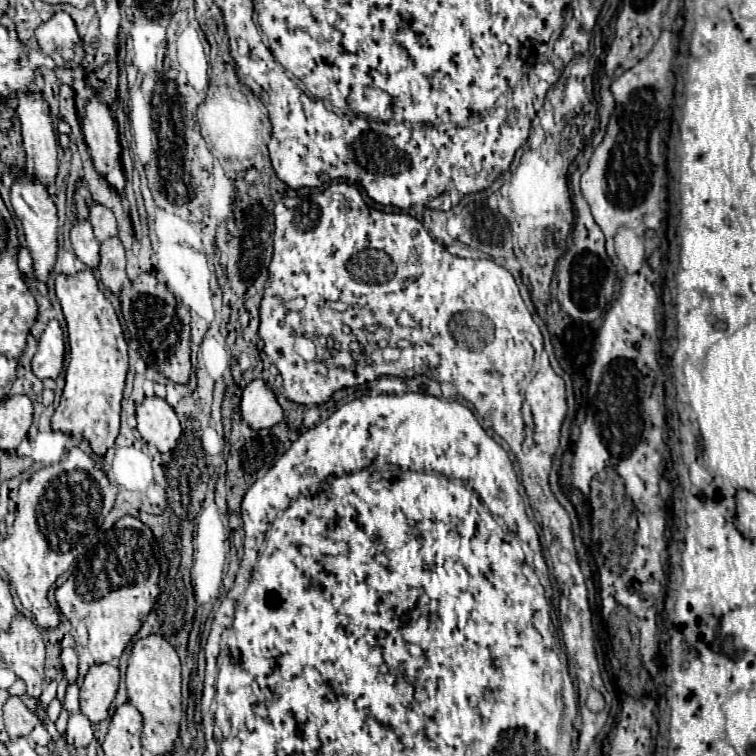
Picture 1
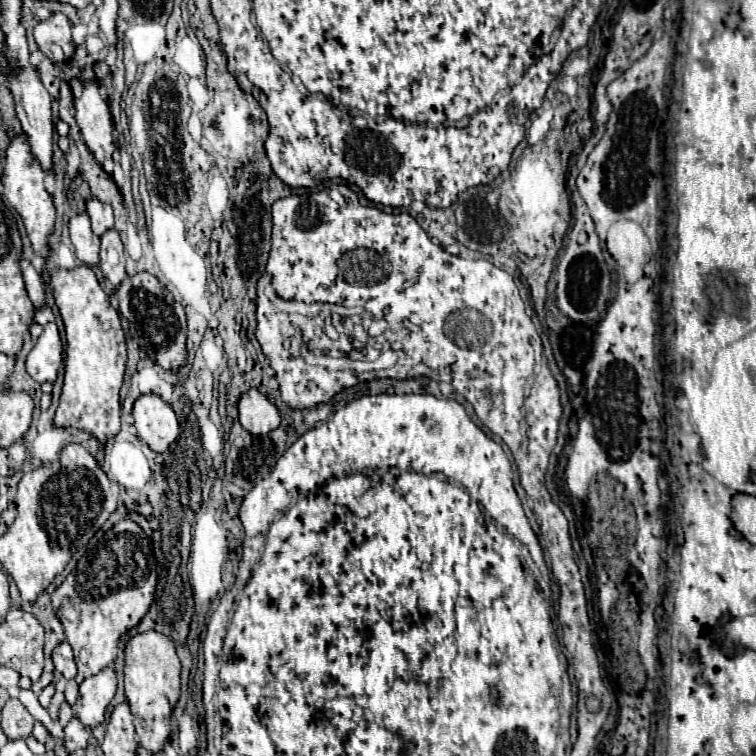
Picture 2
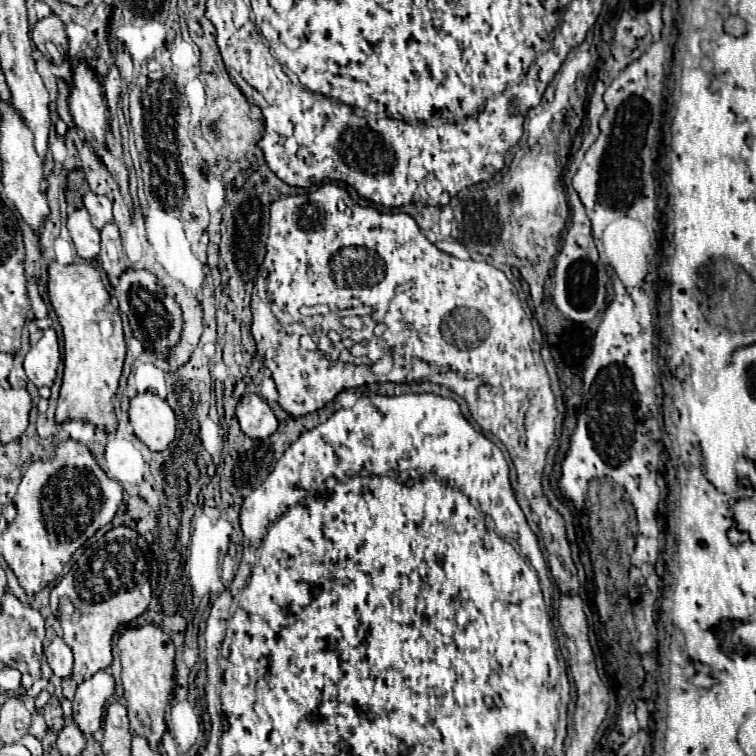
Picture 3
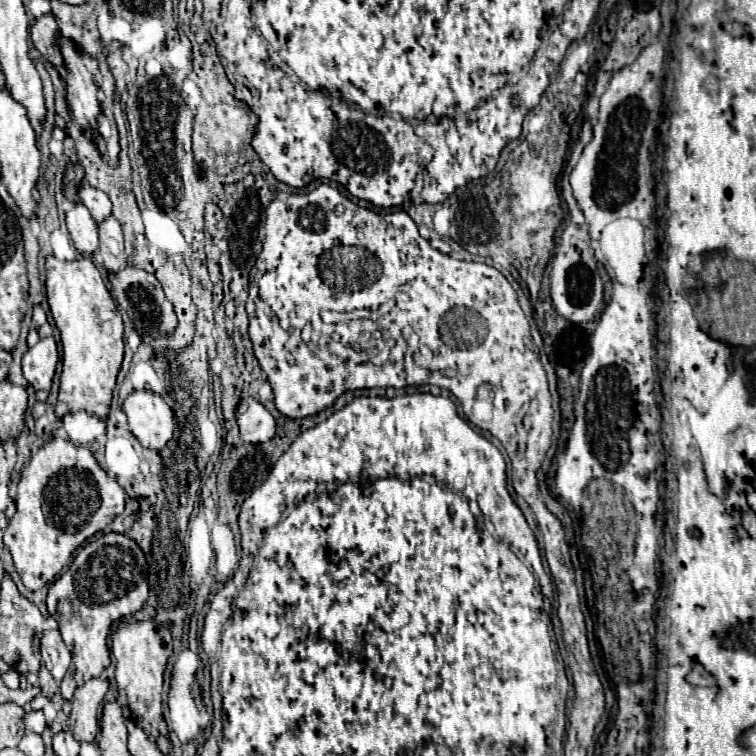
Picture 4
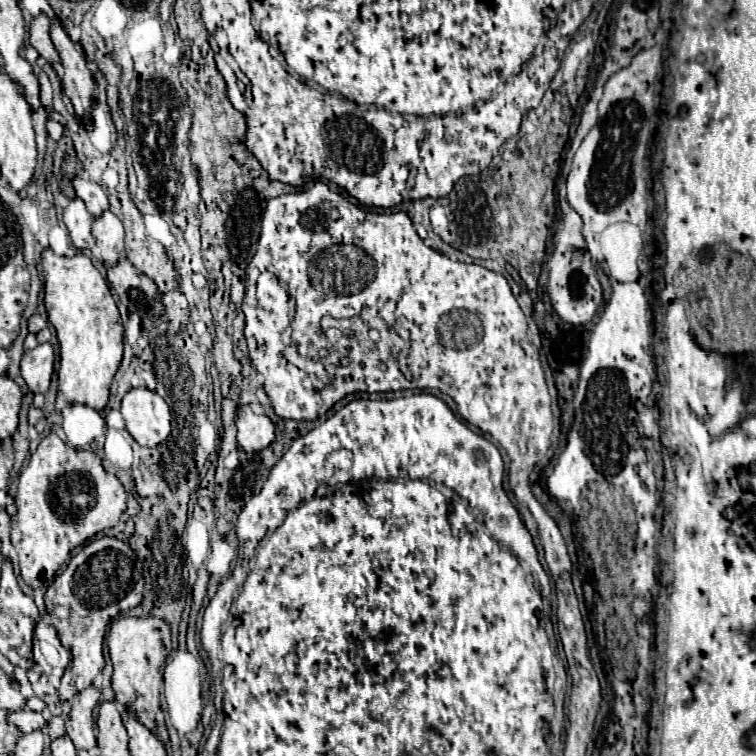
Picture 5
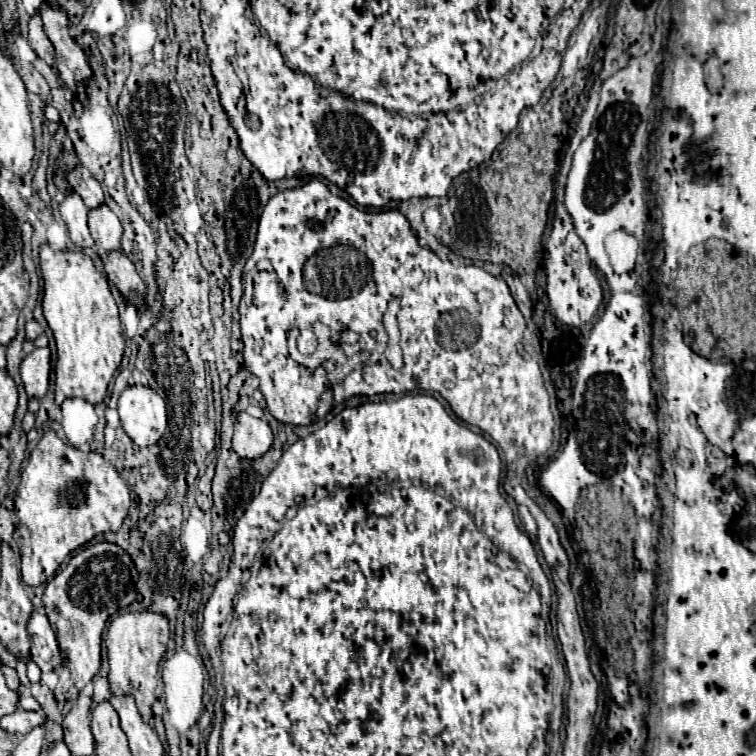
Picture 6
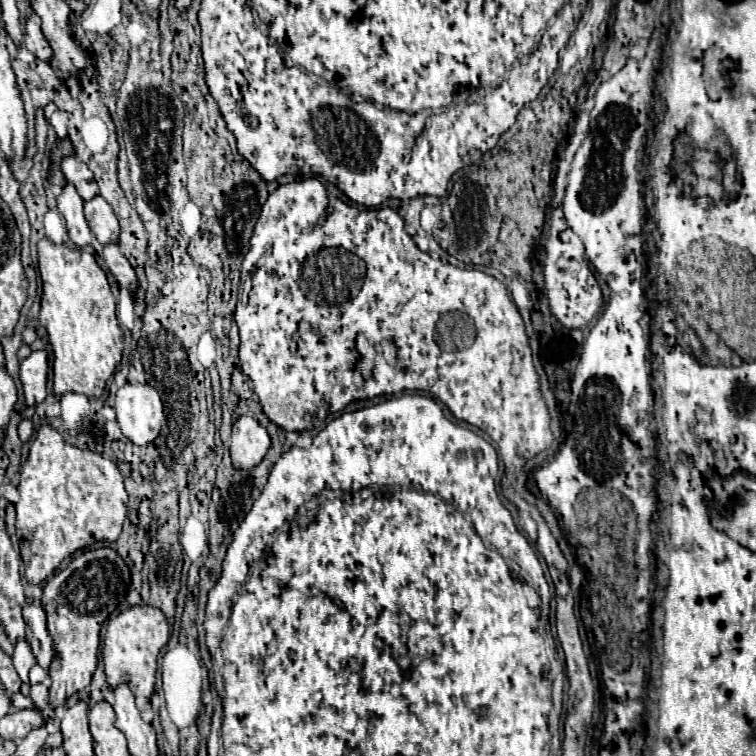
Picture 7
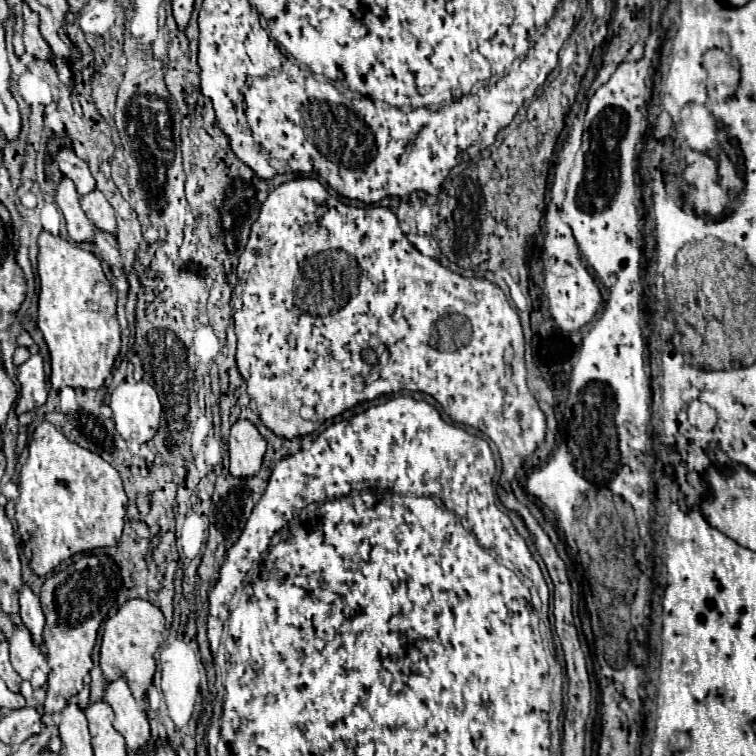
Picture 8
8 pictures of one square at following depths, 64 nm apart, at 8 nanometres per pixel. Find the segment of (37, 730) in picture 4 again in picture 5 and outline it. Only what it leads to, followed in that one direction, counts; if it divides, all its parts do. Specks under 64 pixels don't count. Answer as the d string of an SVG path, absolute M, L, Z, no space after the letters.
M20 710L20 712L14 712L10 714L8 718L10 724L18 726L24 734L32 732L32 730L42 730L42 726L46 724L44 716L40 712L32 712L32 710Z

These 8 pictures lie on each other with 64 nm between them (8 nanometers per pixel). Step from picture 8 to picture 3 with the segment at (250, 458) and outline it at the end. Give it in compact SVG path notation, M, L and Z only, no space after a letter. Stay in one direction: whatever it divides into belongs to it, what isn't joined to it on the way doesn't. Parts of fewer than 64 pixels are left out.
M252 392L244 394L242 400L238 402L236 416L242 432L254 440L268 438L278 428L278 420L272 408L258 394L252 394Z

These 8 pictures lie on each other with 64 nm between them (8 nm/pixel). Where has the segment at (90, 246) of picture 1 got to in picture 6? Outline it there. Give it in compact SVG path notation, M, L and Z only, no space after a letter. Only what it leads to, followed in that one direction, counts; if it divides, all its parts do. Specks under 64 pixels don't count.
M76 192L66 196L66 200L60 204L60 214L68 226L70 240L76 246L80 248L94 246L94 240L90 238L90 232L88 232L88 208Z

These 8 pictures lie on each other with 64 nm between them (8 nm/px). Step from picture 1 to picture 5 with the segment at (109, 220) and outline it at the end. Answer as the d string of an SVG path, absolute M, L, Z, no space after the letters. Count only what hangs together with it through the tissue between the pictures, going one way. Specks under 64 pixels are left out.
M86 172L78 174L78 176L72 180L72 184L74 184L76 196L82 198L82 202L86 204L86 208L90 210L92 216L98 216L98 214L102 214L104 210L110 208L108 196L104 194L104 190L102 190L98 184L94 184L94 182L88 180Z

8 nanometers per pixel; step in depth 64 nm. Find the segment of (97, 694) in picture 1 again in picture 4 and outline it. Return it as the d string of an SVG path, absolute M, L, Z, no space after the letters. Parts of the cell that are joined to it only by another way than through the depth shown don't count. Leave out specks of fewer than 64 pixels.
M96 676L86 680L72 698L72 712L70 712L70 730L74 738L80 742L92 742L98 732L98 712L104 696L108 692L108 678Z

